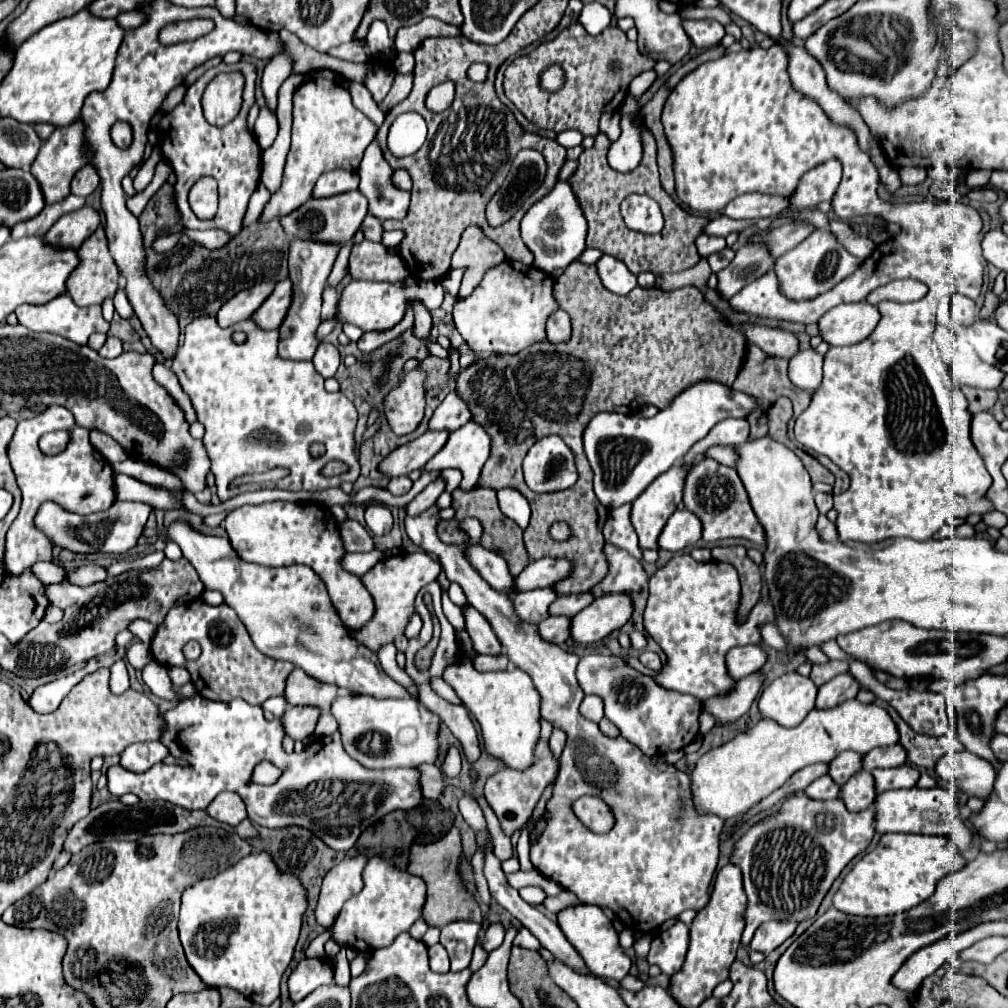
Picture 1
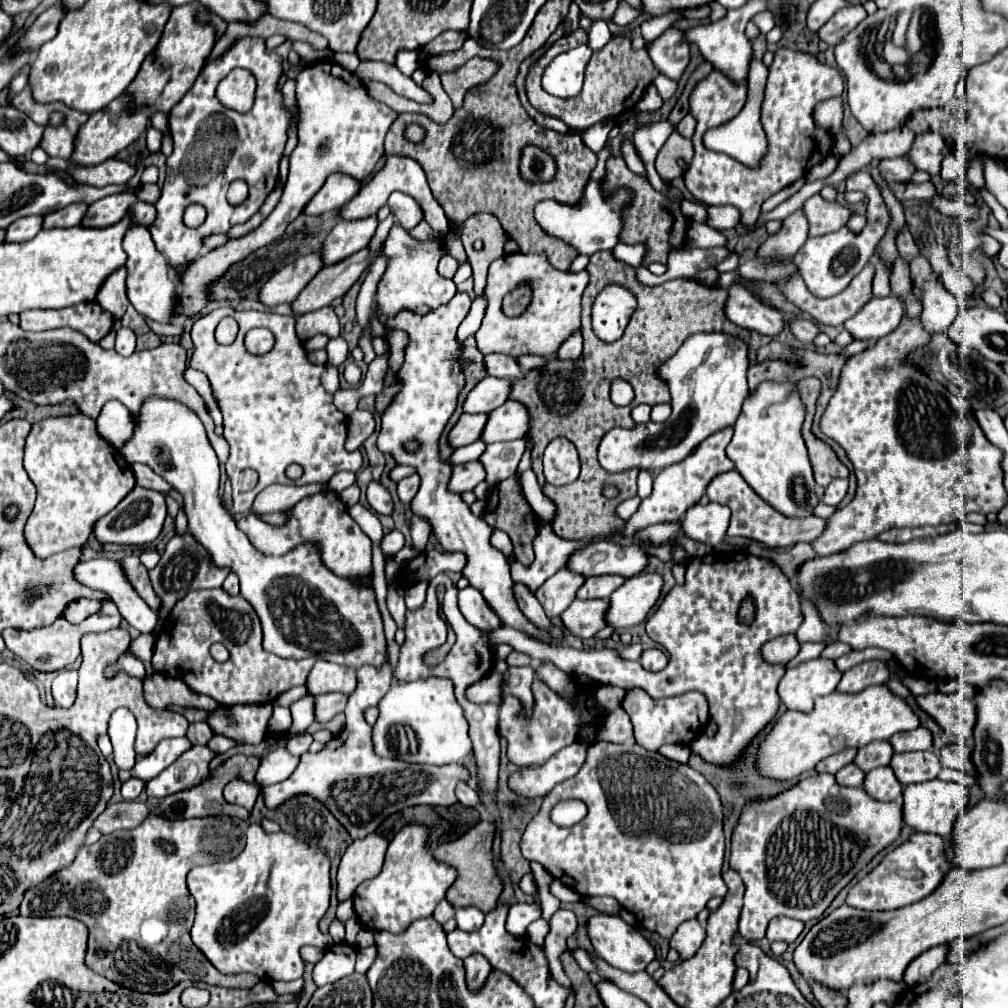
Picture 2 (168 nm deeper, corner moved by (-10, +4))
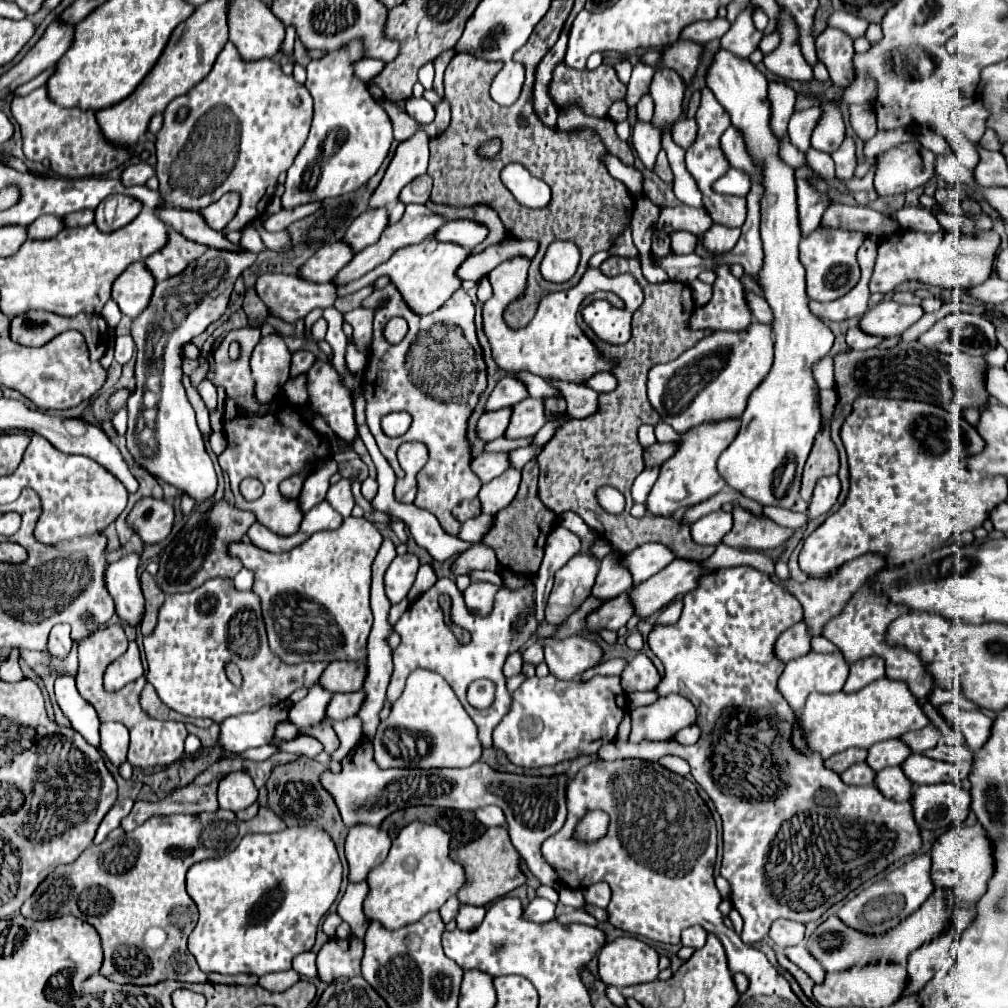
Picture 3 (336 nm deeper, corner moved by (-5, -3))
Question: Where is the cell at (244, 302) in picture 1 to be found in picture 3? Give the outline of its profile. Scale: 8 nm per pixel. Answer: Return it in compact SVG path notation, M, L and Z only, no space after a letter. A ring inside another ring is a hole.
M334 242L330 246L322 246L304 266L300 266L298 276L308 282L326 284L352 256L354 256L354 252L344 242Z

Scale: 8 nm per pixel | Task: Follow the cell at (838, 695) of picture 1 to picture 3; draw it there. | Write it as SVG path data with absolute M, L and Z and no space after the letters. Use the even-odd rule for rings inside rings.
M864 658L862 662L856 662L854 666L850 666L850 676L842 690L852 694L852 692L862 690L870 682L876 682L878 678L884 678L882 658Z

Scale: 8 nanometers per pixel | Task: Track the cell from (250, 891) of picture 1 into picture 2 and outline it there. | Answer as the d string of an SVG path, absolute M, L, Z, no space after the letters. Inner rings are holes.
M251 823L247 829L247 845L245 849L231 859L229 863L213 863L213 865L201 865L189 871L187 875L187 887L191 891L191 895L195 897L197 903L197 915L195 915L195 923L191 929L191 937L193 943L203 951L203 955L213 963L213 967L225 975L229 973L255 973L259 979L263 981L293 981L299 979L303 975L303 959L299 955L299 949L303 945L319 945L319 947L331 947L333 939L331 935L323 935L317 927L317 923L321 921L321 917L325 915L325 911L329 909L329 899L331 899L331 861L327 857L327 851L323 851L321 847L307 847L307 843L303 843L301 839L295 839L291 833L279 831L279 833L265 833L261 825Z

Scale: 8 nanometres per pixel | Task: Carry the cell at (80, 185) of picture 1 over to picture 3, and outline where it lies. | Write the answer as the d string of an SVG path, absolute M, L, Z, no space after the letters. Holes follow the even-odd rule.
M138 162L138 164L130 164L128 168L122 170L120 182L124 186L134 186L134 184L144 184L150 176L154 176L154 168L148 166L146 162Z

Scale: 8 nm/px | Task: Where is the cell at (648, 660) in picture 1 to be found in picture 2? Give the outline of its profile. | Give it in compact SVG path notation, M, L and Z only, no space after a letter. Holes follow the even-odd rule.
M645 649L641 655L641 665L647 671L659 671L667 667L667 657L661 649Z

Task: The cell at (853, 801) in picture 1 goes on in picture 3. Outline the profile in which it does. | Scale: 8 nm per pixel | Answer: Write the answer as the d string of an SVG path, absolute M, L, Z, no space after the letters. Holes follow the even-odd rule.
M900 766L884 768L884 770L876 772L874 784L882 792L882 796L886 796L886 798L890 798L894 802L908 802L910 800L912 784L910 784L910 780L904 778Z

